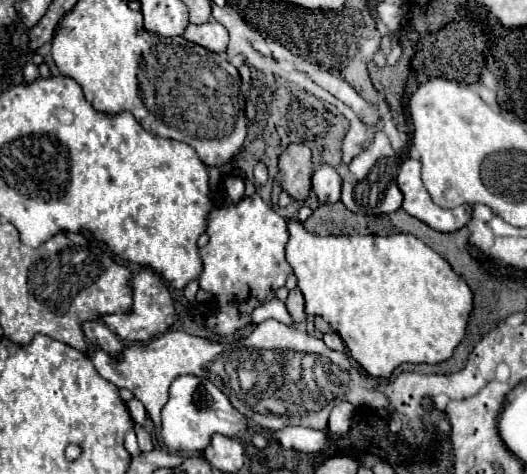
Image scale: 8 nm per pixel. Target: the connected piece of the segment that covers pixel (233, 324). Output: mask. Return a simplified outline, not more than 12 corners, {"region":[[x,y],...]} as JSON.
{"region":[[259,194],[213,208],[199,286],[231,334],[293,272]]}

